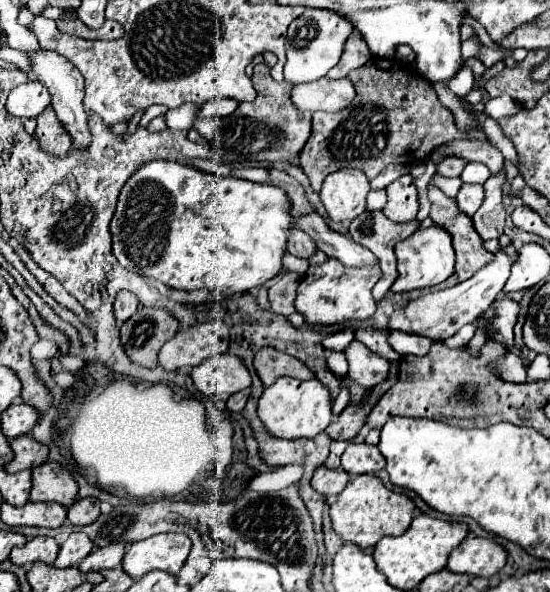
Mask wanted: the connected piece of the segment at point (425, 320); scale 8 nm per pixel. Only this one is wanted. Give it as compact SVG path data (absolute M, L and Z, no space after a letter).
M499 249L495 253L495 259L491 263L487 263L487 267L483 267L471 279L457 283L451 289L433 291L429 295L423 295L423 297L411 301L411 305L407 305L405 309L395 311L387 329L419 333L429 339L447 339L447 337L455 335L463 325L479 319L479 315L483 315L489 309L489 305L497 299L497 293L505 287L511 265L513 265L513 261Z

